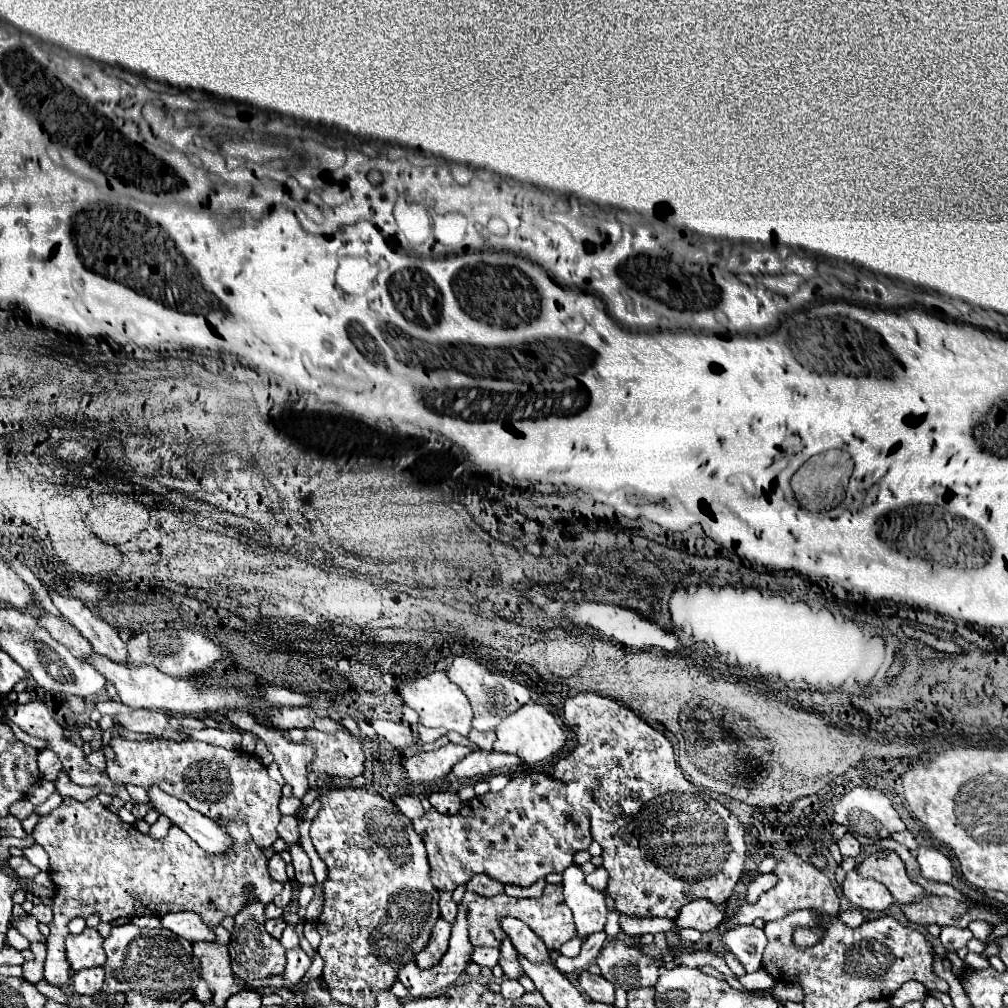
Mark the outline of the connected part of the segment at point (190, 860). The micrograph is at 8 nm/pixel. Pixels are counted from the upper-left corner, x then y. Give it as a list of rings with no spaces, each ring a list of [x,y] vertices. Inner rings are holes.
[[[63,797],[63,803],[41,817],[33,829],[33,839],[49,853],[51,869],[49,875],[55,883],[53,897],[53,923],[49,925],[51,935],[47,939],[47,959],[45,959],[45,979],[55,987],[71,985],[71,967],[65,959],[65,939],[69,935],[69,921],[75,917],[97,915],[101,921],[115,921],[119,917],[139,917],[139,915],[165,915],[167,911],[195,911],[209,927],[219,925],[223,917],[237,915],[247,903],[245,885],[255,885],[255,895],[261,903],[271,903],[273,897],[283,889],[283,883],[275,881],[267,871],[267,857],[263,849],[251,839],[245,823],[231,823],[219,819],[227,835],[231,835],[231,847],[225,853],[207,853],[203,851],[189,835],[183,835],[179,827],[171,827],[165,839],[153,839],[143,835],[135,825],[121,821],[115,813],[101,805],[99,799],[89,799],[85,803]]]

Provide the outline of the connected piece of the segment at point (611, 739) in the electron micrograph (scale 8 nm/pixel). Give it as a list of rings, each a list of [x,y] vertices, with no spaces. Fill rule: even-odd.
[[[581,693],[565,701],[563,713],[571,731],[577,735],[577,745],[567,757],[555,763],[553,777],[563,783],[581,783],[591,791],[591,835],[603,847],[603,867],[609,873],[607,891],[617,901],[617,911],[639,919],[677,919],[681,907],[695,899],[709,899],[715,905],[723,905],[739,883],[745,865],[747,849],[739,819],[683,777],[671,741],[631,709],[609,697]],[[619,827],[629,827],[631,837],[619,839]]]

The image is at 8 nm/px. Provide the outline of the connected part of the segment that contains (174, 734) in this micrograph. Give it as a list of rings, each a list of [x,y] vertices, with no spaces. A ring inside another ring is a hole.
[[[101,701],[95,705],[95,709],[101,715],[111,715],[117,719],[125,729],[135,733],[147,733],[157,739],[175,739],[175,741],[187,741],[189,737],[181,731],[173,731],[169,727],[169,721],[163,713],[151,711],[151,709],[133,709],[119,701]]]

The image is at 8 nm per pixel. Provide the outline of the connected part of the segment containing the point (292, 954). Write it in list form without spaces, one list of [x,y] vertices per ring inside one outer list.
[[[295,947],[287,951],[287,967],[281,977],[273,977],[265,981],[249,981],[249,983],[255,987],[285,987],[287,989],[295,985],[297,981],[301,981],[301,977],[307,973],[309,967],[311,967],[311,957],[301,947]]]

